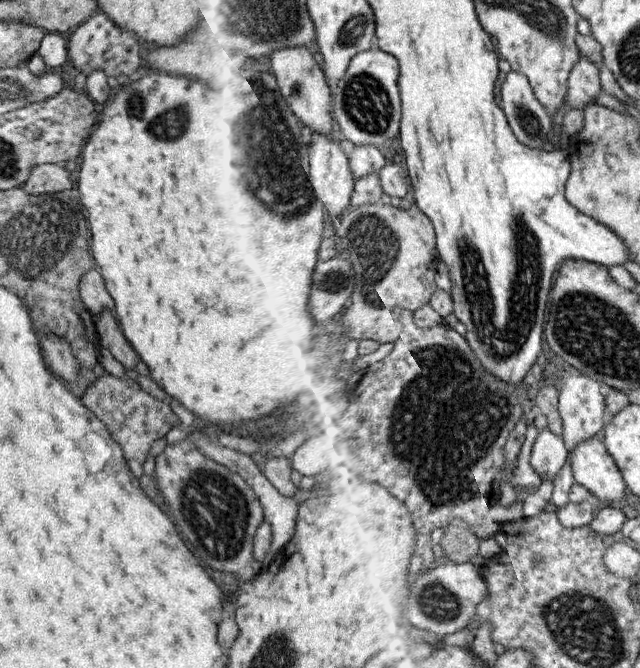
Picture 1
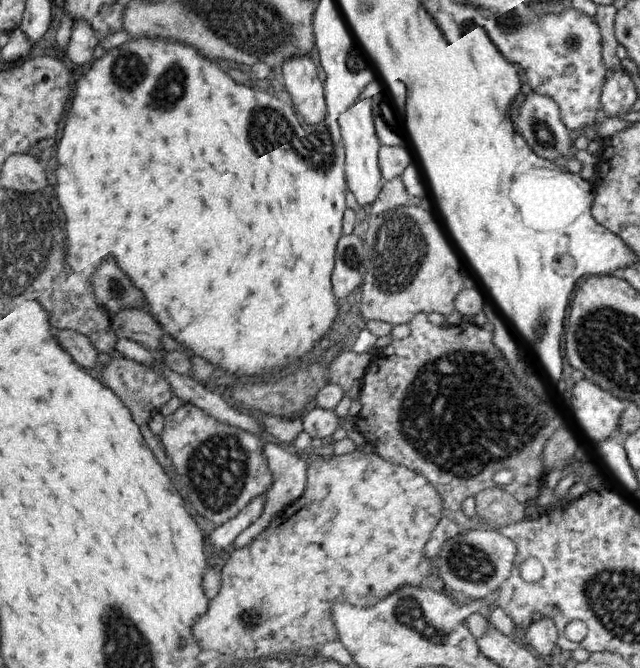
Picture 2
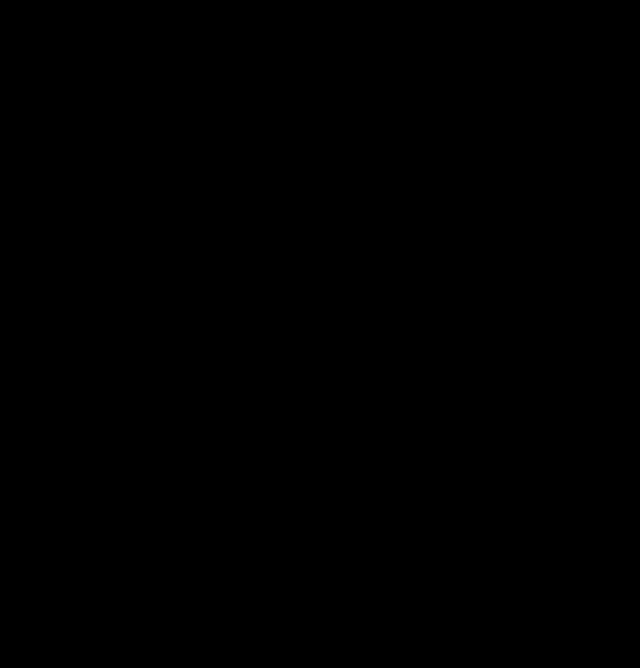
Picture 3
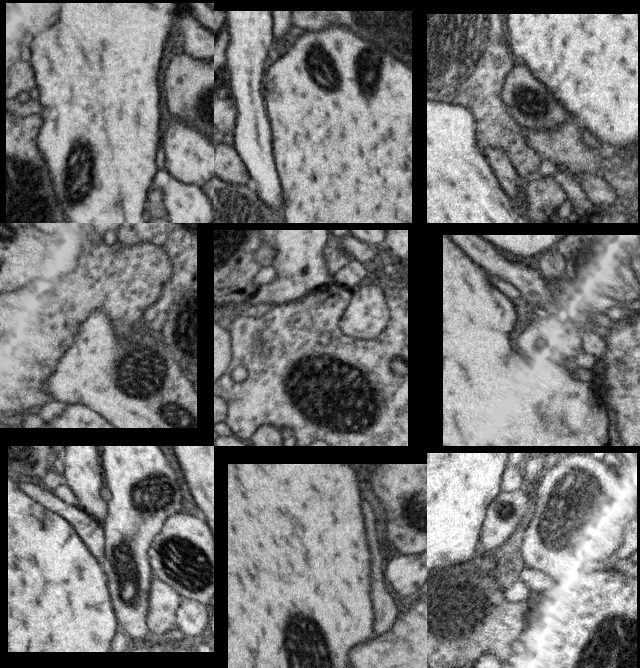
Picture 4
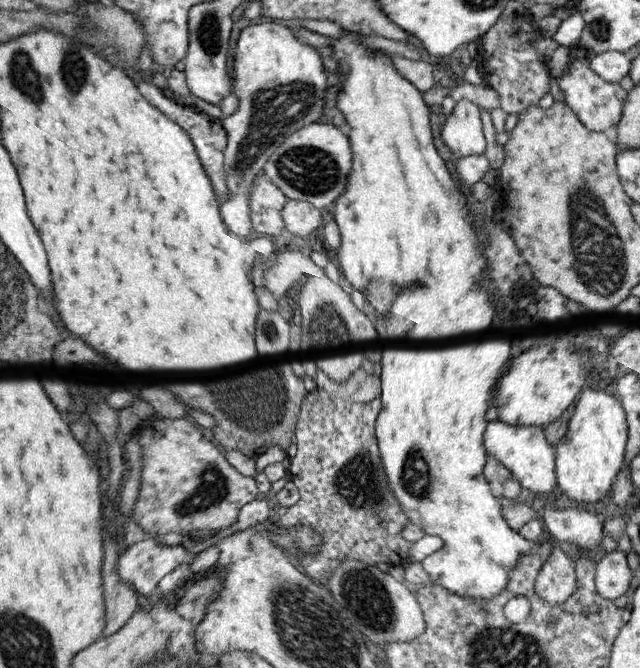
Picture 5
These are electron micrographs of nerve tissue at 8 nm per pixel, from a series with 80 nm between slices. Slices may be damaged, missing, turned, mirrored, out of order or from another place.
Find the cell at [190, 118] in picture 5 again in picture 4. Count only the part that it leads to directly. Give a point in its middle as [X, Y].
[88, 530]

